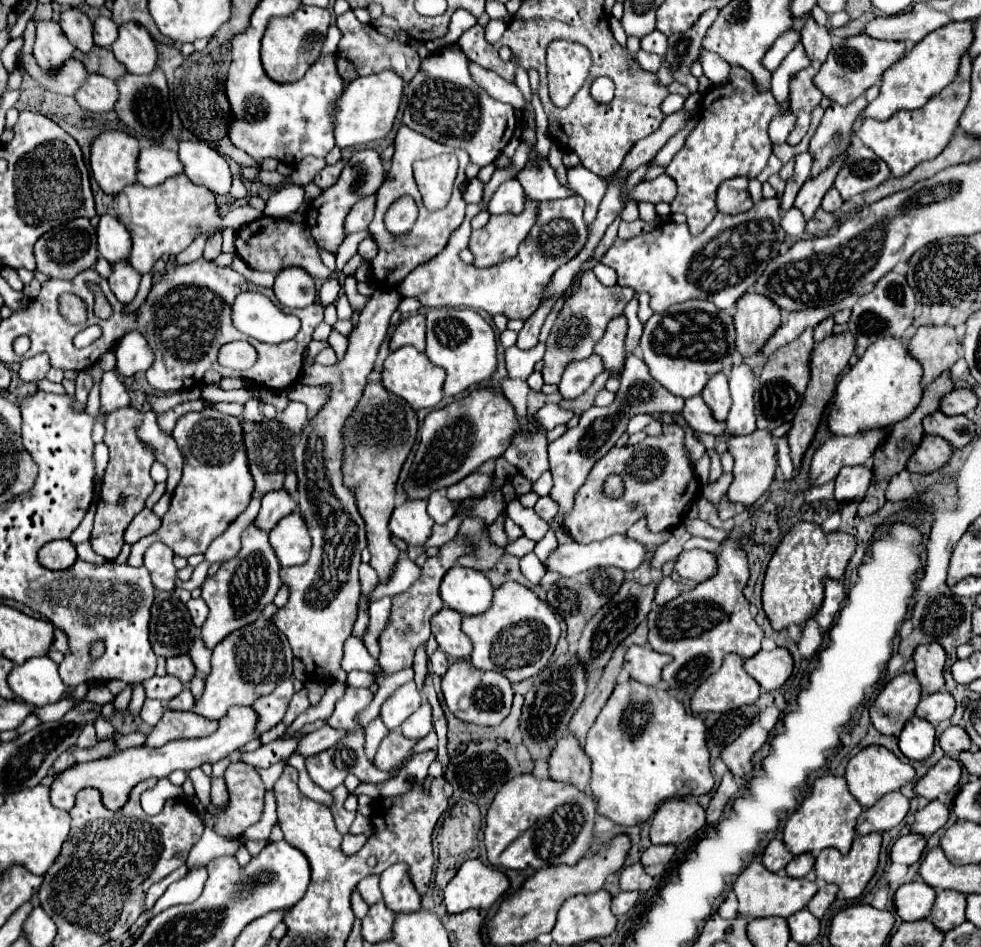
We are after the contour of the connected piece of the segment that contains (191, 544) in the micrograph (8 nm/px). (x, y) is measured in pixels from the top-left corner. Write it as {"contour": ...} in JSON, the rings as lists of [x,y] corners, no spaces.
{"contour":[[[212,409],[186,413],[176,421],[174,439],[184,455],[182,479],[172,493],[172,503],[168,513],[162,517],[162,527],[132,545],[128,559],[132,567],[142,565],[144,551],[156,541],[168,543],[170,549],[180,557],[204,553],[210,541],[226,531],[226,527],[248,509],[254,493],[254,481],[246,465],[246,451],[238,417],[222,415]]]}

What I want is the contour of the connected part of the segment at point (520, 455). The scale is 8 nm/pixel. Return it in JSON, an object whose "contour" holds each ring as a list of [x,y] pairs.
{"contour":[[[546,433],[516,435],[512,445],[506,449],[504,459],[518,467],[524,477],[536,481],[544,471],[548,471],[546,447],[548,447]]]}

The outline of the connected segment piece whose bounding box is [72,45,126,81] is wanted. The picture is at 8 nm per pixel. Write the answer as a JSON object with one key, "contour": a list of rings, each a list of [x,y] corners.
{"contour":[[[94,45],[88,55],[80,55],[80,51],[74,51],[72,59],[80,59],[80,63],[88,67],[88,73],[100,73],[112,81],[126,75],[126,67],[120,61],[116,61],[112,51],[98,45]]]}

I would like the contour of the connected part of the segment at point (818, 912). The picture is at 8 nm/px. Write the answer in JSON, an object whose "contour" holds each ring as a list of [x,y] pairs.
{"contour":[[[824,885],[824,887],[812,897],[812,901],[808,903],[808,911],[810,911],[814,917],[822,919],[824,913],[826,913],[826,909],[834,903],[836,893],[838,893],[838,887],[836,887],[836,885]]]}

